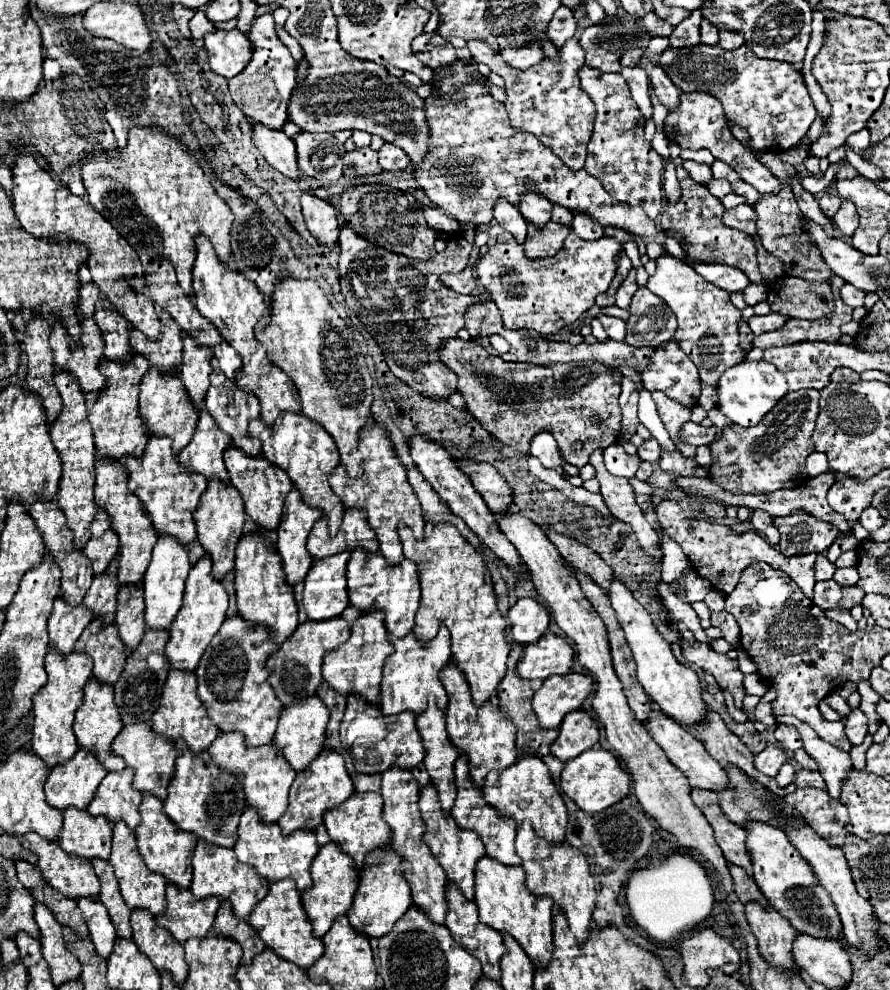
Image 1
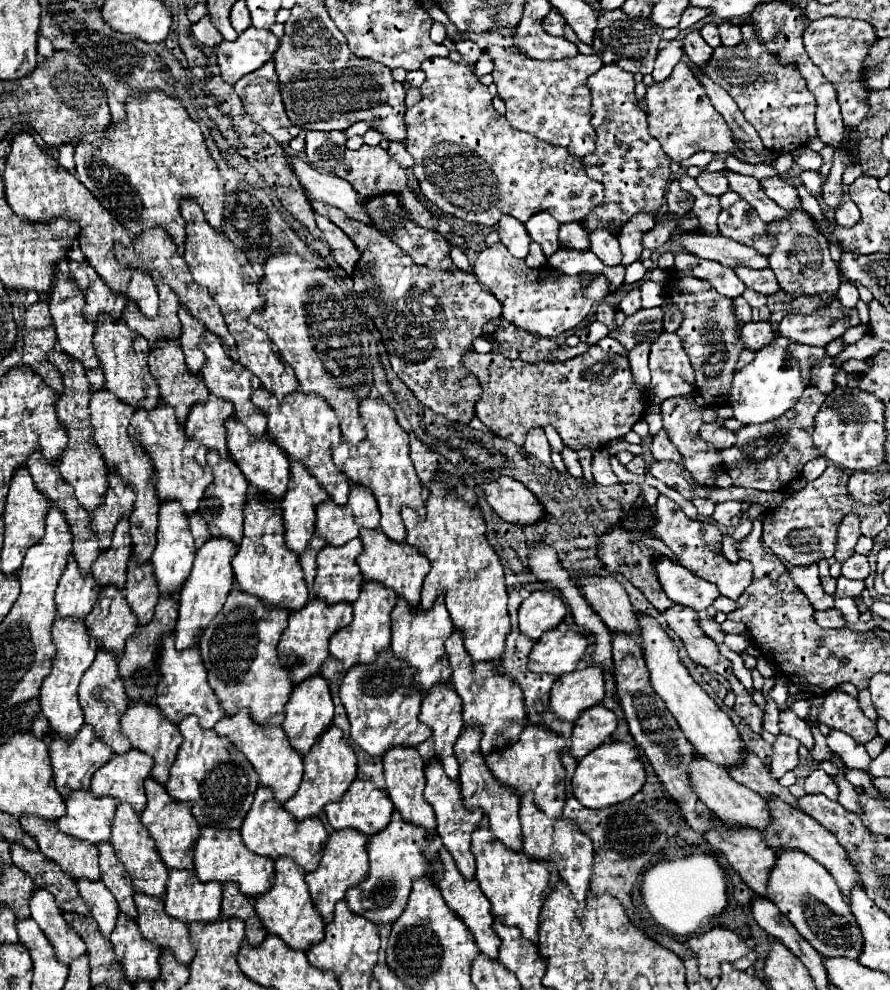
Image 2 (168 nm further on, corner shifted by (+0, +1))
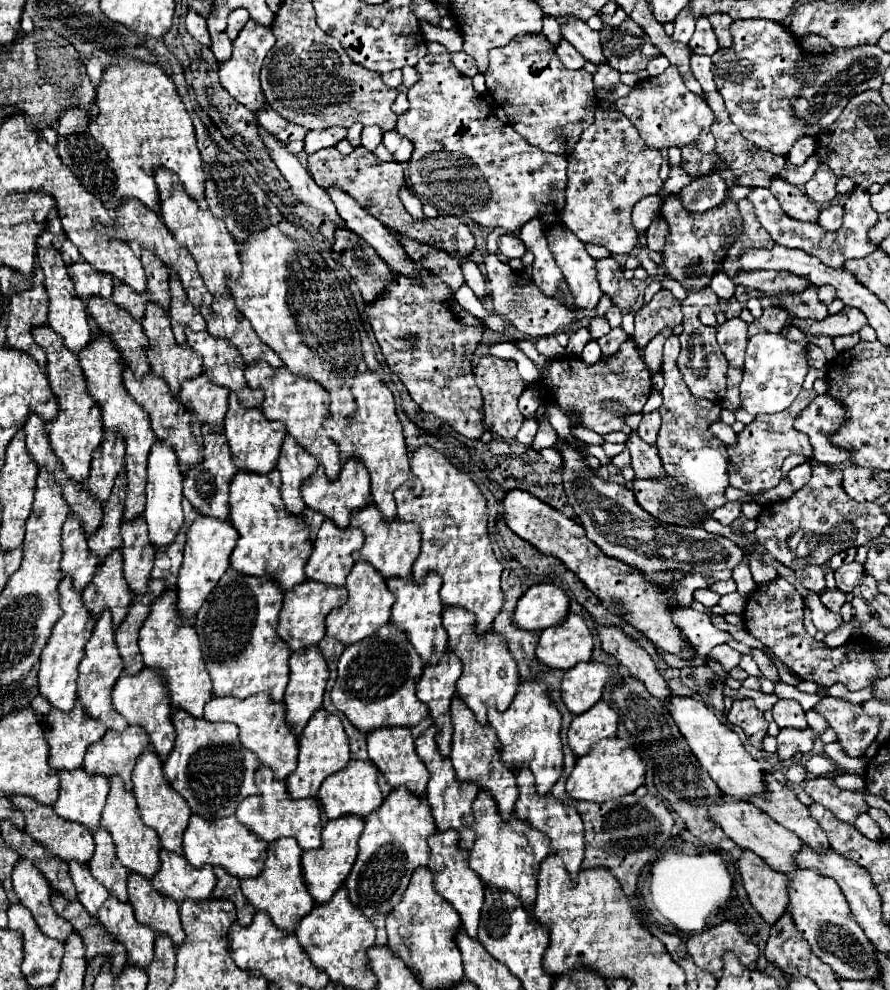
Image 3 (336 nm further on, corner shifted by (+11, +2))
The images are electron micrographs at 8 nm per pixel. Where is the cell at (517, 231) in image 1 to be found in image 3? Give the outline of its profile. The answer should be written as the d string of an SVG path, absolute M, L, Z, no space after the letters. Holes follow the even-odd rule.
M503 234L499 236L499 252L503 256L507 256L509 260L511 258L521 258L521 254L525 252L525 244L517 238L517 236L511 236L511 234Z

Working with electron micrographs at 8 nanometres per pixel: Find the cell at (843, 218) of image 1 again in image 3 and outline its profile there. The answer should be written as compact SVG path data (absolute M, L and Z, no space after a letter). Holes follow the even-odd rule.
M829 206L829 208L823 208L821 214L819 214L819 224L829 230L829 232L835 232L841 228L843 224L843 206Z

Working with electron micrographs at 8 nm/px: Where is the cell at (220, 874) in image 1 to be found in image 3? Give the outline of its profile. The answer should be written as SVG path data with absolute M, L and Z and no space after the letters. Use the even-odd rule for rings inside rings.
M193 814L183 834L183 852L191 866L195 868L221 866L223 870L227 870L231 876L239 880L255 878L263 870L267 860L267 844L257 842L257 838L253 838L253 834L249 834L249 830L245 830L245 826L241 826L241 822L237 822L235 816L209 822Z

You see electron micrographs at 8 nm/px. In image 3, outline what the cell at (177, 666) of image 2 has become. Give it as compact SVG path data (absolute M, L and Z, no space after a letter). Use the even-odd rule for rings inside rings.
M167 592L165 596L157 598L157 602L153 602L153 614L149 614L145 626L139 632L139 648L143 664L147 668L153 668L167 686L171 706L189 712L193 718L203 718L203 706L211 700L211 682L201 658L201 646L197 632L193 630L193 622L177 630L177 610L173 610L173 594L175 592Z

